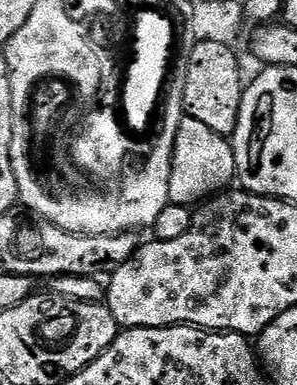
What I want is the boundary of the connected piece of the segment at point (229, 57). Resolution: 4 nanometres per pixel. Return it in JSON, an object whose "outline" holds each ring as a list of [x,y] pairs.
{"outline":[[[198,42],[188,51],[189,76],[185,80],[185,106],[187,114],[202,124],[207,124],[215,133],[231,136],[237,130],[239,124],[239,112],[241,111],[241,97],[245,95],[245,86],[241,82],[241,66],[237,63],[237,50],[232,46],[224,46],[217,43]]]}

